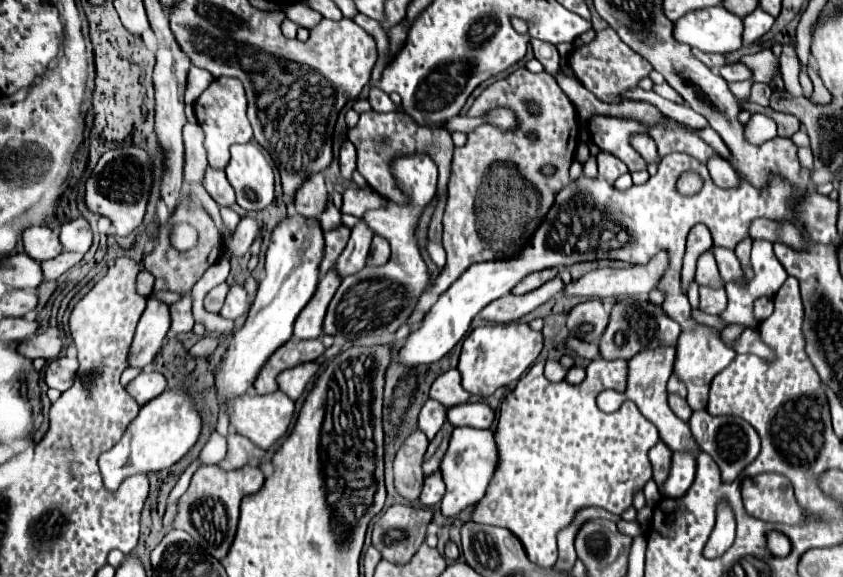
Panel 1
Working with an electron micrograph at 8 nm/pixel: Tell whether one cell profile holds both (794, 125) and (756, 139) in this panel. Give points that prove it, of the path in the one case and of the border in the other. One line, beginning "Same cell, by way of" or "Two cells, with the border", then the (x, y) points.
Two cells, with the border (752, 114), (765, 113), (765, 115), (769, 115), (769, 117), (771, 117), (776, 122), (777, 136)

